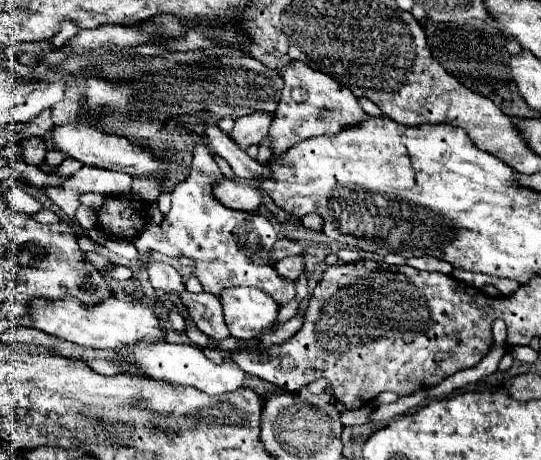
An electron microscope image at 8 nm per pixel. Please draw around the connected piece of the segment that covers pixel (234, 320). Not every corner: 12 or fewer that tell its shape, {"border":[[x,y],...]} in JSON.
{"border":[[258,288],[220,296],[234,338],[254,340],[276,320]]}

